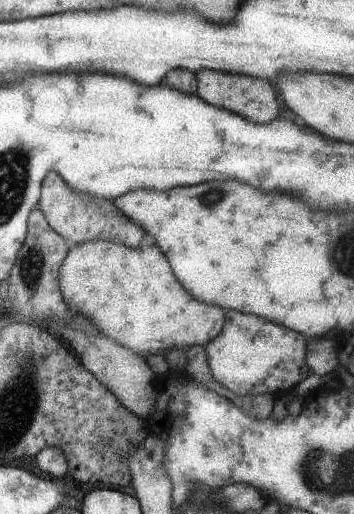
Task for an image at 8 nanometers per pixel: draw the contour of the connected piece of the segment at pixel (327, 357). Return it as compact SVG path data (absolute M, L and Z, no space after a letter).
M312 338L308 340L307 362L308 368L316 376L324 376L332 372L338 364L338 346L334 340L326 338Z

